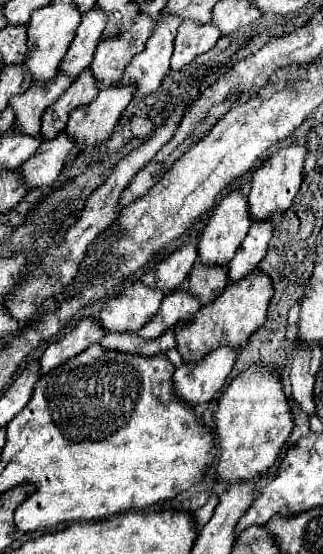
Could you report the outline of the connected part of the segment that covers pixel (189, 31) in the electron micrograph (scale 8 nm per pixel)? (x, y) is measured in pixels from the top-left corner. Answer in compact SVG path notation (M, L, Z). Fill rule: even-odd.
M184 20L174 40L172 70L180 70L184 64L192 62L196 56L208 52L218 38L220 38L220 30L216 28L216 24L212 22L196 24L192 20Z

